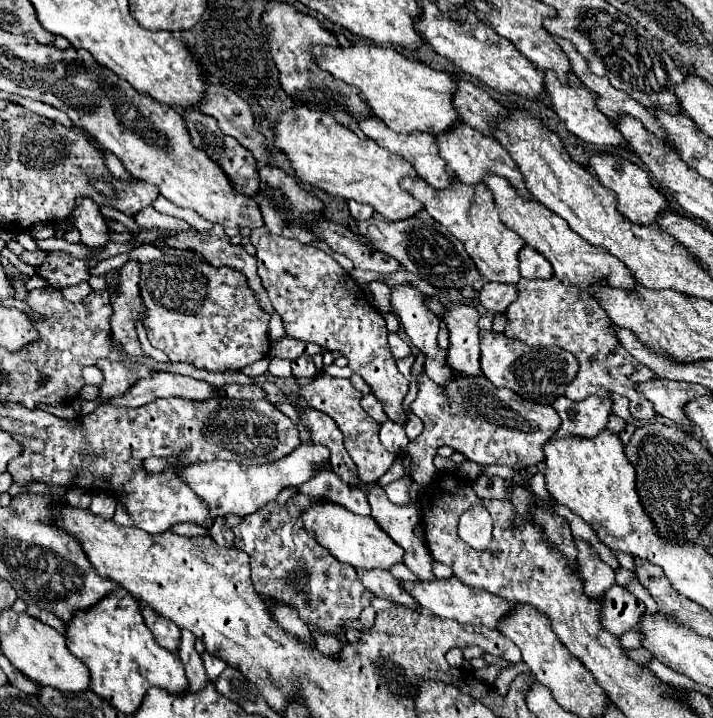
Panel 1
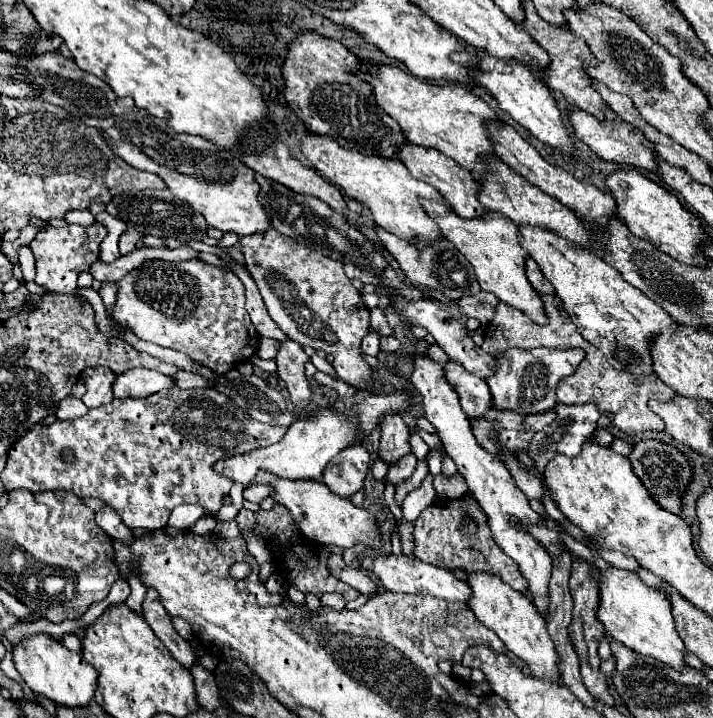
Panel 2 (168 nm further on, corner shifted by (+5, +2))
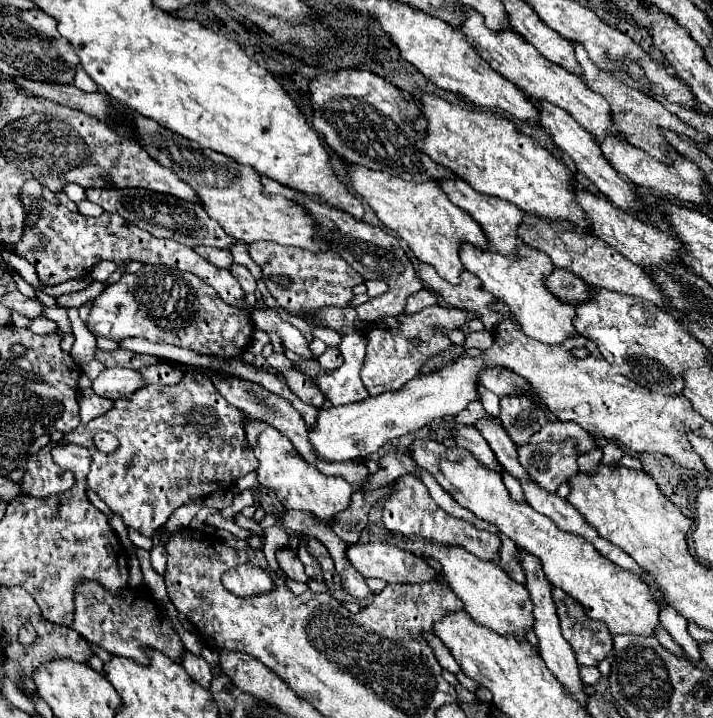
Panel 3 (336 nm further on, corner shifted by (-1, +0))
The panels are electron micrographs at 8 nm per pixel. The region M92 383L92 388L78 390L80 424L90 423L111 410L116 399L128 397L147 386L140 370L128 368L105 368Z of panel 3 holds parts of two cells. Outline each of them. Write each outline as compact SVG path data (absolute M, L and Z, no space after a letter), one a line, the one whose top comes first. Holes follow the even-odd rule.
M105 368L100 371L97 378L92 380L92 383L92 389L97 395L112 399L114 402L147 386L146 379L143 374L140 374L140 370L128 368Z
M86 388L83 391L78 390L78 404L80 408L80 424L85 424L111 410L114 401L97 395L92 388Z

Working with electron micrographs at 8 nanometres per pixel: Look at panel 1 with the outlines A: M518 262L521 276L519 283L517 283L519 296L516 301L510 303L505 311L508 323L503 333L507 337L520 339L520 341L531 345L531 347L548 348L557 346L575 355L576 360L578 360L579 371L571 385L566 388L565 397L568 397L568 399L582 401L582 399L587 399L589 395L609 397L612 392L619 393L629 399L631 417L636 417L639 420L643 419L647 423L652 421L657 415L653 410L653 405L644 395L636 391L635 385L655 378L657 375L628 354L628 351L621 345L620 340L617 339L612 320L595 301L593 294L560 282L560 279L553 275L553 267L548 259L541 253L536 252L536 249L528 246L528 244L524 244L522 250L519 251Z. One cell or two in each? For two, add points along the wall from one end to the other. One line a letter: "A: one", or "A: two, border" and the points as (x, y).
A: two, border (552, 275), (545, 278), (521, 278)

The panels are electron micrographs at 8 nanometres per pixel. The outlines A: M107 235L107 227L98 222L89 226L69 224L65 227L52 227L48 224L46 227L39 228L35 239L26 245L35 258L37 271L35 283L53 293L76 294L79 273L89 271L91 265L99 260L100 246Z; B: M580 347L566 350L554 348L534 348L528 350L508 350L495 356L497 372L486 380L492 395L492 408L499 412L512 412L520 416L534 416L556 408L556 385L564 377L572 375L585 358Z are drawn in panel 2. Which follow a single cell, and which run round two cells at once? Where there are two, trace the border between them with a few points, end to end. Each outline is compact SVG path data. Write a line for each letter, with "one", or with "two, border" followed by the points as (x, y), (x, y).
A: one
B: one

